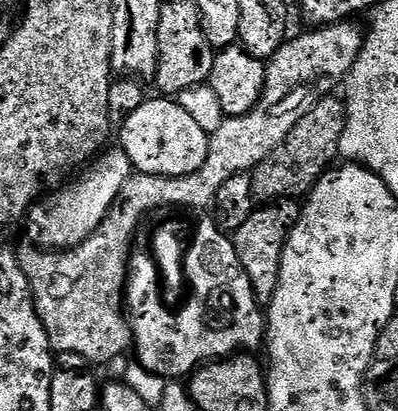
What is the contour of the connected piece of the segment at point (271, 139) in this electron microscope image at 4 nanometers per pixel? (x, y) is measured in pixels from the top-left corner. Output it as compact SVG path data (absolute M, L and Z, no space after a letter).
M345 20L340 21L338 25L315 27L310 30L312 33L303 33L300 37L292 36L290 39L284 41L279 50L275 52L274 57L270 58L270 60L266 62L266 86L263 88L263 94L261 95L259 102L245 115L241 115L240 117L227 117L221 123L220 129L217 130L217 132L210 134L207 158L205 159L203 166L197 171L193 171L184 177L154 177L148 173L136 172L130 177L130 179L127 180L125 187L121 187L121 191L117 195L117 199L113 203L113 207L107 213L107 218L99 224L97 231L93 231L93 235L89 235L80 245L75 246L74 249L68 249L66 251L48 251L34 243L26 243L27 245L23 245L20 249L17 249L19 266L21 267L21 271L25 271L25 279L29 279L31 299L35 302L35 310L41 319L41 323L45 327L51 348L56 354L76 353L77 355L84 357L87 361L90 361L92 366L100 367L99 365L105 364L106 361L117 360L118 357L126 351L126 349L128 352L128 350L132 348L133 338L131 335L131 323L128 321L125 312L125 290L127 287L127 274L129 272L129 258L133 252L131 240L135 237L135 228L137 228L138 225L141 225L144 218L146 218L152 211L159 211L164 207L171 207L167 205L184 205L187 209L203 209L199 211L207 211L207 208L210 210L212 206L216 204L216 197L218 192L221 191L221 187L223 187L229 179L233 178L238 173L250 174L252 170L254 170L255 166L265 160L266 157L268 157L269 154L271 154L271 152L285 140L285 138L289 135L289 131L293 131L295 124L298 123L301 118L304 117L305 114L307 114L307 112L318 103L318 101L320 101L322 97L334 94L336 92L335 88L337 88L338 85L340 88L340 86L344 84L347 74L351 72L352 67L355 65L355 60L359 57L359 52L363 46L363 38L365 36L362 28L359 30L357 26L351 24L355 23L352 23L350 20Z

